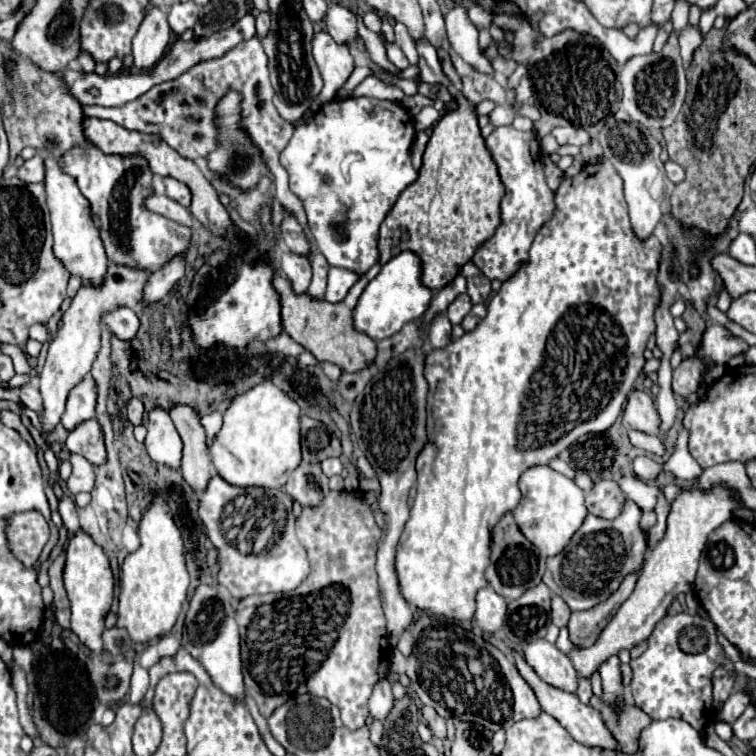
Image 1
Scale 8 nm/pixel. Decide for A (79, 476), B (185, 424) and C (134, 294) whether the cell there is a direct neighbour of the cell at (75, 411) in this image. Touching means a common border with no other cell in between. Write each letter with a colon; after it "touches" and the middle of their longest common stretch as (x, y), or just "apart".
A: apart
B: apart
C: touches (67, 397)

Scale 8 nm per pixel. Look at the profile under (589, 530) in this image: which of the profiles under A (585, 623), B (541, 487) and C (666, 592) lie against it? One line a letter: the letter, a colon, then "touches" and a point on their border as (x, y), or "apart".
A: touches (608, 597)
B: touches (569, 540)
C: touches (643, 562)

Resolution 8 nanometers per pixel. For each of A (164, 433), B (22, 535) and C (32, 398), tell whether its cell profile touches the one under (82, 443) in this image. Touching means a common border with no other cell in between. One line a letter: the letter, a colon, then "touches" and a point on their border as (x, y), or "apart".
A: apart
B: apart
C: apart

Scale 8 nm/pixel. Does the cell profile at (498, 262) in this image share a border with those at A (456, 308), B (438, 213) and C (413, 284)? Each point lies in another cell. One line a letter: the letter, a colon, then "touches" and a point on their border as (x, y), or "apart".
A: apart
B: touches (500, 201)
C: apart

